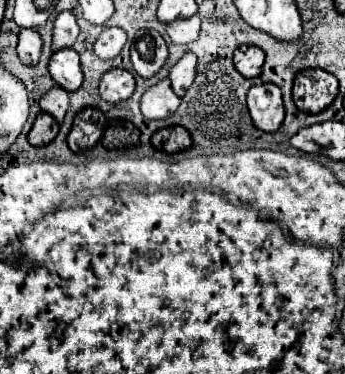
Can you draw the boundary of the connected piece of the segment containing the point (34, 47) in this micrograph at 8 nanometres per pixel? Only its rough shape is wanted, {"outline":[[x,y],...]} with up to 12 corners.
{"outline":[[22,28],[18,56],[24,66],[36,66],[42,40],[36,30]]}

